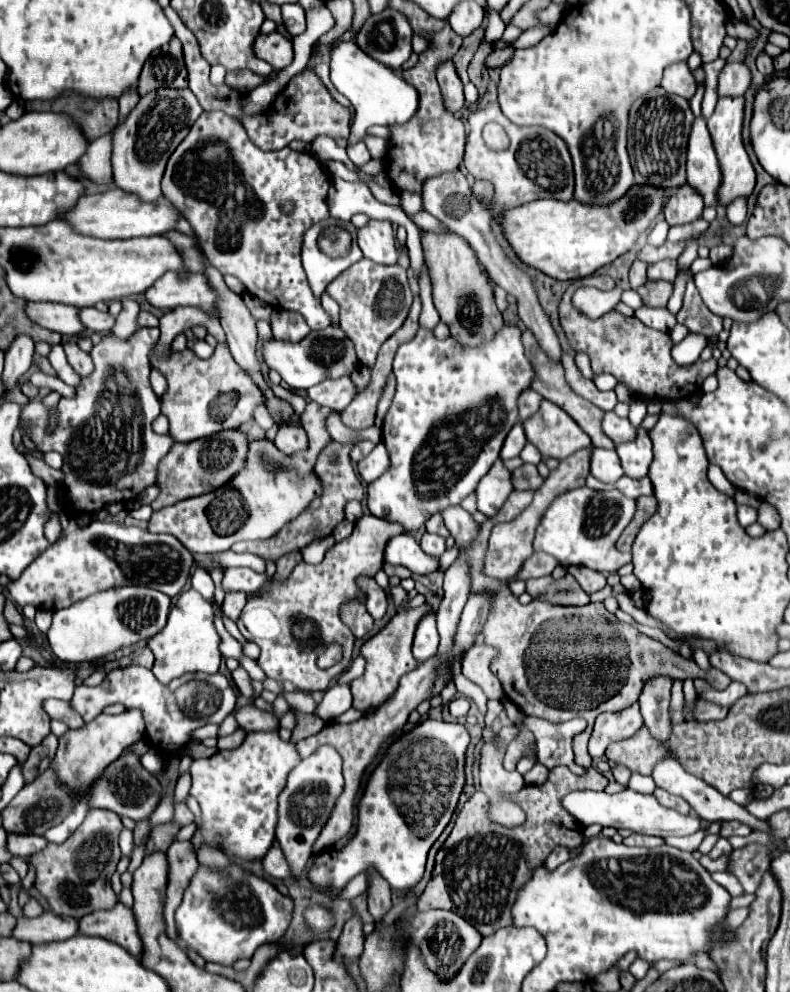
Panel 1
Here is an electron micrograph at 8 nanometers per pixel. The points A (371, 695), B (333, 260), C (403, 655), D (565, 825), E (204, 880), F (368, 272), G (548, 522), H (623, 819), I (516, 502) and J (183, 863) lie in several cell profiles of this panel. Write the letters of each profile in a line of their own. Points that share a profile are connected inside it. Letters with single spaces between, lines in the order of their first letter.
A C
B
D
E
F
G
H
I
J

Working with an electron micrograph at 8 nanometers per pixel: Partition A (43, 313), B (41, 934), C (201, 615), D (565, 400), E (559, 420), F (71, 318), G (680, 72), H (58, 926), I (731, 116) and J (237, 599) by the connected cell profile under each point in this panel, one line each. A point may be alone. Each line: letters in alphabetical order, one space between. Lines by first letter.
A F
B H
C
D
E
G
I
J

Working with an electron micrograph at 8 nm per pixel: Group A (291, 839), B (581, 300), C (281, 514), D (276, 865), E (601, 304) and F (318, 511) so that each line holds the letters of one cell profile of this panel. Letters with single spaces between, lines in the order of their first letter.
A
B E
C
D
F

